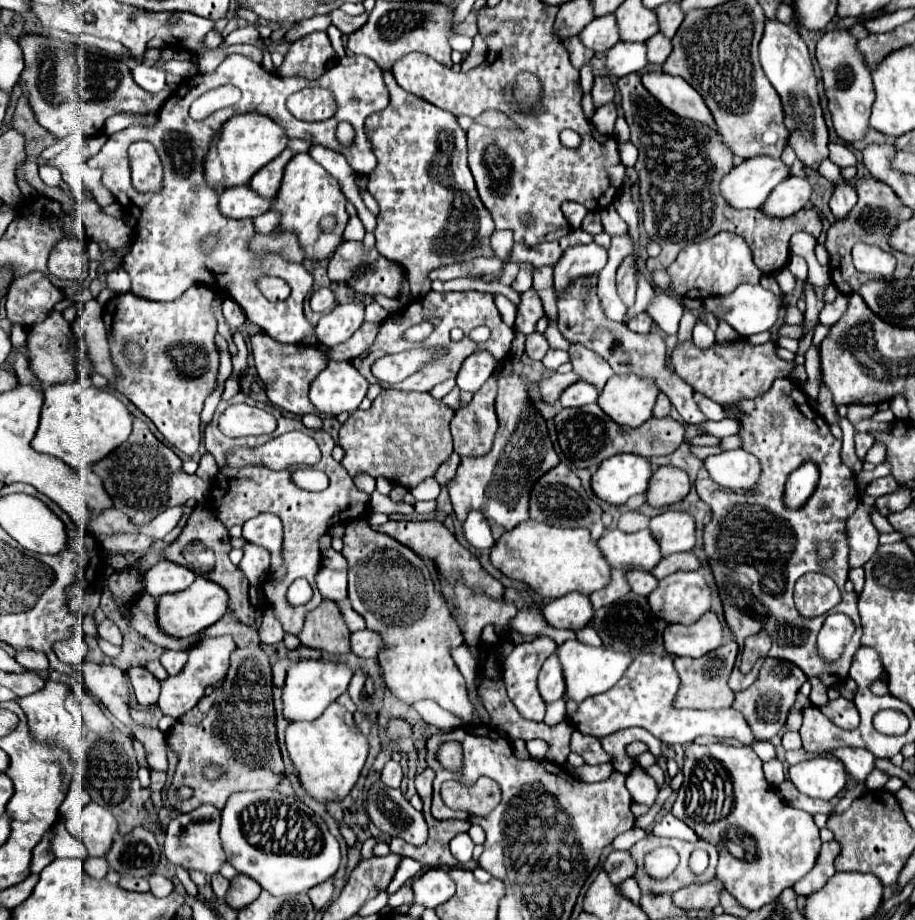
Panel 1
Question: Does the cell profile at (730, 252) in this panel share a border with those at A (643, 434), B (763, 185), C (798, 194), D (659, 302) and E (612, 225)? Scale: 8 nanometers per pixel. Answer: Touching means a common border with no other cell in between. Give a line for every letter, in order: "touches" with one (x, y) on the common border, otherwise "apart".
A: apart
B: apart
C: apart
D: touches (673, 295)
E: apart

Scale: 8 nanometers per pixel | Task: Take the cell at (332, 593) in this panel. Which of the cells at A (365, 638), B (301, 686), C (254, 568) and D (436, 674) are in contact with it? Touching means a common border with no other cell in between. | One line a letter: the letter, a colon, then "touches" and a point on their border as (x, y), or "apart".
A: apart
B: apart
C: apart
D: touches (346, 585)

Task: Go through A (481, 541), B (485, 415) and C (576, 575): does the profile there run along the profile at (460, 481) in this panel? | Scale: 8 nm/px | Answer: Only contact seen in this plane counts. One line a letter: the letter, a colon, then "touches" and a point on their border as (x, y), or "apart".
A: touches (479, 511)
B: touches (497, 426)
C: touches (517, 523)

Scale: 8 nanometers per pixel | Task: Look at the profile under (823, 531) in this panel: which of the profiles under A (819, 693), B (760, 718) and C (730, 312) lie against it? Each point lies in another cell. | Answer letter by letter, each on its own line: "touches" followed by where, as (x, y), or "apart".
A: touches (820, 678)
B: touches (792, 662)
C: apart

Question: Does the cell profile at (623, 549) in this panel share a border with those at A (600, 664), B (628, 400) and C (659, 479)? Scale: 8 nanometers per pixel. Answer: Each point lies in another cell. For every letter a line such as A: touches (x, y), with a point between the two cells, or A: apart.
A: apart
B: apart
C: apart

